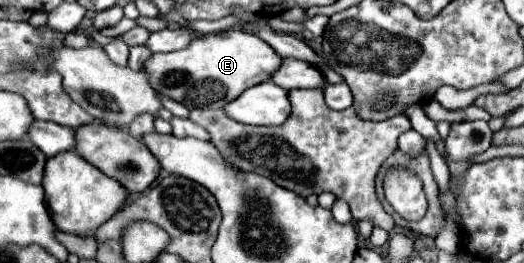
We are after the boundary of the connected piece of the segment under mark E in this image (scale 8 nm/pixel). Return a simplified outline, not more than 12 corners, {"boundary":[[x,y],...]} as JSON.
{"boundary":[[241,29],[153,53],[151,87],[187,109],[225,107],[281,57]]}

